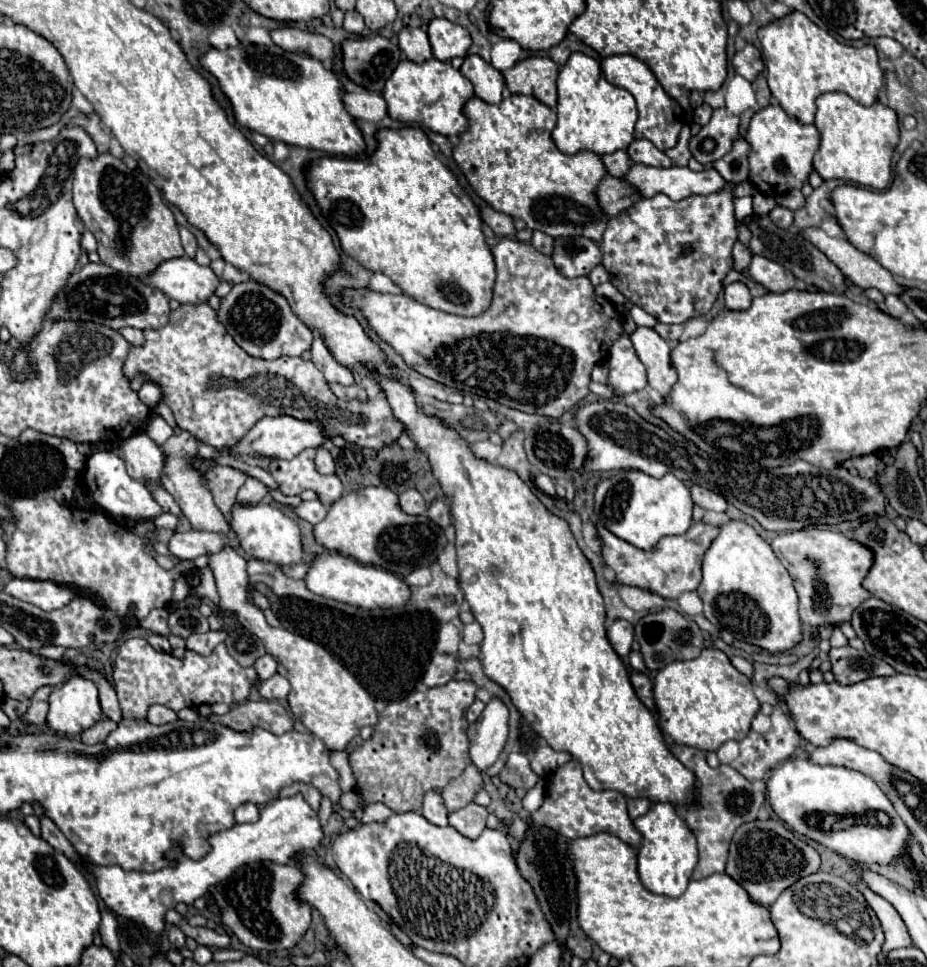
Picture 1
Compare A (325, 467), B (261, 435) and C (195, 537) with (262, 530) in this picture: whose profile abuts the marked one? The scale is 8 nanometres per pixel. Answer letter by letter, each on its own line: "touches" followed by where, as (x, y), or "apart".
A: apart
B: apart
C: touches (236, 537)

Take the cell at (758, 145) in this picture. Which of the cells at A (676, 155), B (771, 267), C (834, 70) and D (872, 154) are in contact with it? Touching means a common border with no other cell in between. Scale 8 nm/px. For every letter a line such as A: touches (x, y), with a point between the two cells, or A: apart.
A: apart
B: apart
C: touches (789, 114)
D: touches (819, 144)

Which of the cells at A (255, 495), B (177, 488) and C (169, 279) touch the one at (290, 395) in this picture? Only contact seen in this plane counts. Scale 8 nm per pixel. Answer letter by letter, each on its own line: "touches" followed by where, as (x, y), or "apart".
A: apart
B: touches (191, 434)
C: touches (194, 305)

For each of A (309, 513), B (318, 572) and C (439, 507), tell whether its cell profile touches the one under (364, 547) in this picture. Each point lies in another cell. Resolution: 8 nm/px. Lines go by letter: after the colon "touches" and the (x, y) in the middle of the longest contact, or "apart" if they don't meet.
A: touches (323, 519)
B: touches (363, 563)
C: touches (435, 523)

